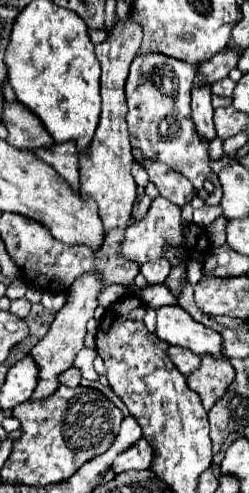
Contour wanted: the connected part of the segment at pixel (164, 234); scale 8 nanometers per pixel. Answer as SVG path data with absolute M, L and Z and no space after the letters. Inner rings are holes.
M158 196L156 200L152 200L148 214L140 222L134 222L126 228L126 236L124 236L120 252L126 260L132 260L142 266L150 260L162 258L168 248L184 248L192 258L198 258L200 266L204 266L204 258L206 258L206 250L210 248L210 242L208 242L206 230L202 226L198 226L194 222L184 224L180 218L180 208L172 202L168 202L166 198Z

